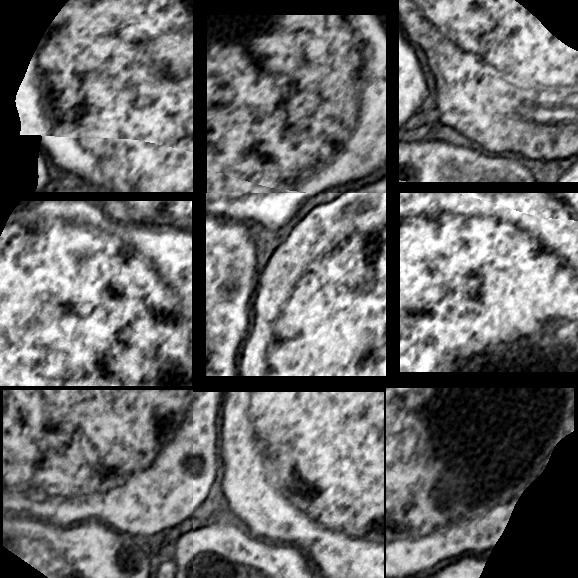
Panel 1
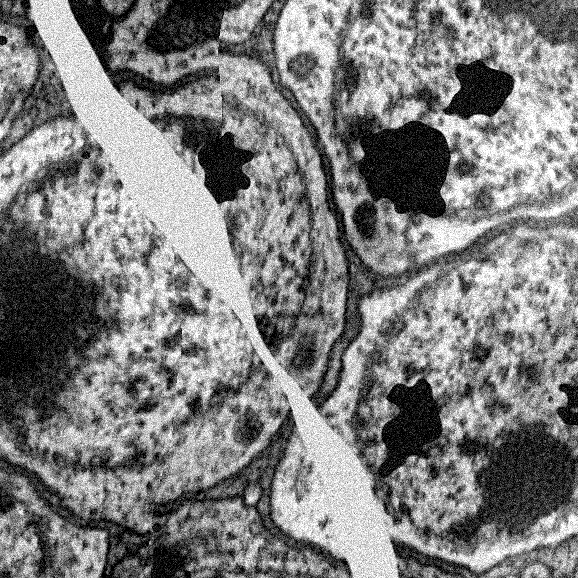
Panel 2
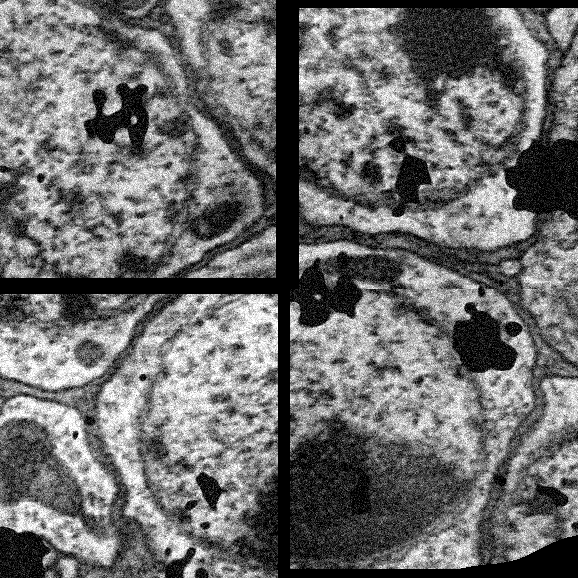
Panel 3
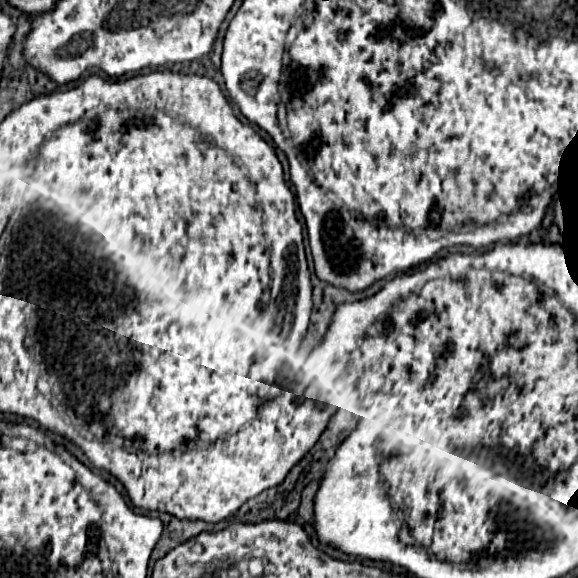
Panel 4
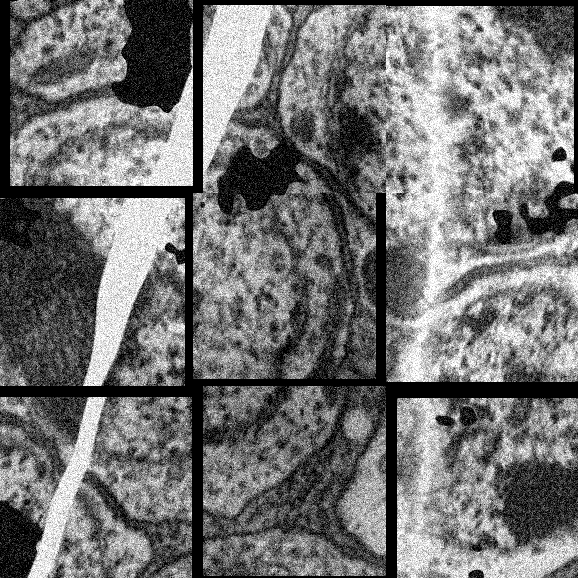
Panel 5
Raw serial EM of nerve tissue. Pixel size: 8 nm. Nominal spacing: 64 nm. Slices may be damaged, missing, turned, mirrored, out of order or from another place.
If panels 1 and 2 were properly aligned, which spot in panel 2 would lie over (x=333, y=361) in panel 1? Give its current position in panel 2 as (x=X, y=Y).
(x=251, y=209)

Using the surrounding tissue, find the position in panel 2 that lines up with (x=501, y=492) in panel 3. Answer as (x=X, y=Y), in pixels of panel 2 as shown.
(x=9, y=464)

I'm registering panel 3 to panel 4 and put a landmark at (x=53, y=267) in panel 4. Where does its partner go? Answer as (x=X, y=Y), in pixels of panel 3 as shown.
(x=327, y=506)

